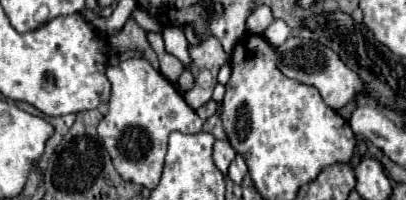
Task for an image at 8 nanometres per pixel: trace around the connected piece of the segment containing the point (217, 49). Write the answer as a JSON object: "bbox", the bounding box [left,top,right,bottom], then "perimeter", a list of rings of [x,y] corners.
{"bbox":[185,36,227,110],"perimeter":[[[209,36],[201,44],[189,48],[189,54],[195,62],[191,68],[195,76],[195,88],[185,94],[185,100],[193,110],[197,110],[201,104],[211,100],[213,88],[217,84],[217,72],[227,64],[227,52],[215,36]]]}

